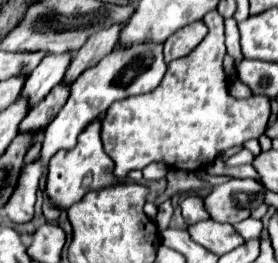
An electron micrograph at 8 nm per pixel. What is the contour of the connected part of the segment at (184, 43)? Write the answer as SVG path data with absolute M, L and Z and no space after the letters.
M196 22L196 24L188 24L180 30L176 30L166 42L164 42L164 60L172 62L178 58L188 56L206 36L208 28L204 28L204 22Z

